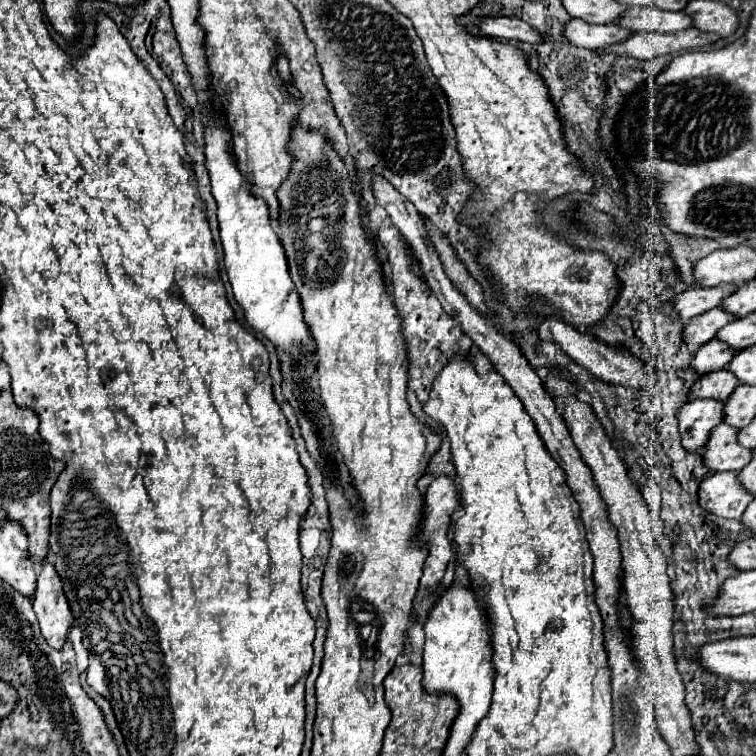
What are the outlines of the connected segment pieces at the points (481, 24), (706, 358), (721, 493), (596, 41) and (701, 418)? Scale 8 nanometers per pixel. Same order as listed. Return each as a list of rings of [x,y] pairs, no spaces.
[[[505,16],[479,18],[477,28],[481,34],[493,36],[493,38],[519,40],[519,42],[531,42],[531,44],[541,42],[541,36],[535,30],[531,30],[527,22],[523,22],[519,18],[505,18]]]
[[[709,340],[707,344],[703,344],[691,358],[689,366],[691,370],[695,370],[697,374],[705,374],[705,372],[713,372],[713,370],[723,370],[729,360],[731,354],[735,354],[737,350],[733,350],[731,346],[723,344],[721,340]]]
[[[735,472],[705,476],[699,486],[699,506],[721,518],[741,518],[747,504],[753,500],[749,492],[743,492],[735,480]]]
[[[579,18],[569,20],[563,28],[563,36],[573,46],[581,46],[581,48],[589,48],[589,50],[621,42],[629,34],[631,34],[629,30],[615,28],[615,24],[587,24]]]
[[[689,400],[677,414],[681,446],[691,454],[703,448],[707,442],[707,432],[723,420],[723,402],[719,400]]]

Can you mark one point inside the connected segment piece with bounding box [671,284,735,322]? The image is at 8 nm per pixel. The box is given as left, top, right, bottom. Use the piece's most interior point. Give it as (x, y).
(693, 301)

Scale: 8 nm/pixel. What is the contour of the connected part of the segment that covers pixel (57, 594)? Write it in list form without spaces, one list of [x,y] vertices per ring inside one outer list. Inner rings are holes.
[[[43,560],[39,568],[33,610],[47,642],[53,648],[61,648],[63,640],[67,638],[67,630],[73,624],[73,614],[61,586],[61,578],[49,560]]]

